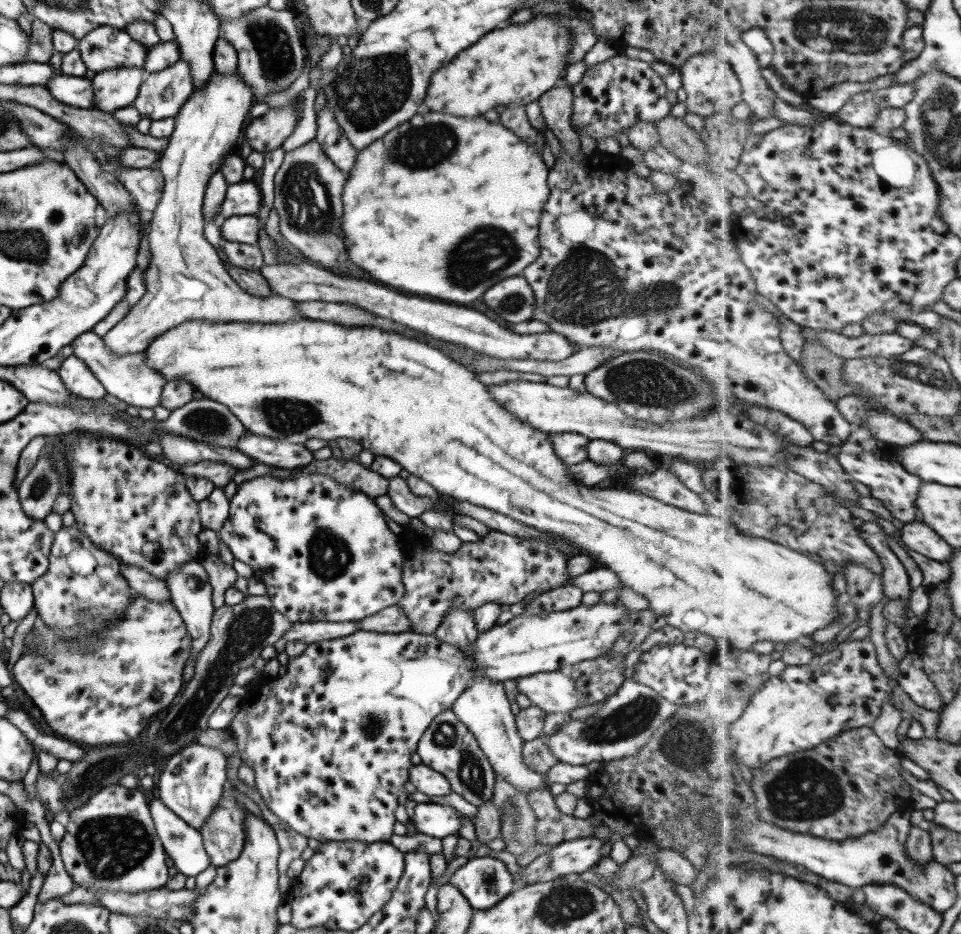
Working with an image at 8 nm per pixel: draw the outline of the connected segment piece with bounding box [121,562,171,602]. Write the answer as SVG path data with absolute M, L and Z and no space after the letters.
M122 562L121 573L128 581L130 589L135 595L154 602L171 601L166 582L152 576L143 568Z

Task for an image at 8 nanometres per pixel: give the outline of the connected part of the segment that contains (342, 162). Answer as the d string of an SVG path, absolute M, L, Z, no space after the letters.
M327 102L321 112L316 114L317 135L315 139L320 143L326 156L346 174L354 166L358 150L350 144L340 123L336 123Z

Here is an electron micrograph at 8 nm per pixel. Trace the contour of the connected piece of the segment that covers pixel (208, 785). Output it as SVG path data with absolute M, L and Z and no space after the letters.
M196 744L188 746L180 752L171 755L160 778L158 778L158 794L161 801L170 807L174 814L185 820L192 828L201 830L206 819L219 805L219 800L225 792L226 766L228 760L218 749Z

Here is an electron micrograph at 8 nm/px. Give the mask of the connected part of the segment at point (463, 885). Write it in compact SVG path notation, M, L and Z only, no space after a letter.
M480 853L476 856L471 855L469 861L460 866L450 877L449 883L459 888L472 908L484 910L492 908L492 905L498 904L513 891L513 877L503 861Z

